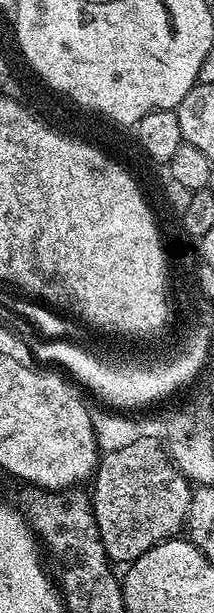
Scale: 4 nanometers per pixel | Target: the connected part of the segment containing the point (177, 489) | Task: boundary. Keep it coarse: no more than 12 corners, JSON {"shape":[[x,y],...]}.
{"shape":[[149,436],[92,478],[110,562],[182,532],[189,478]]}

